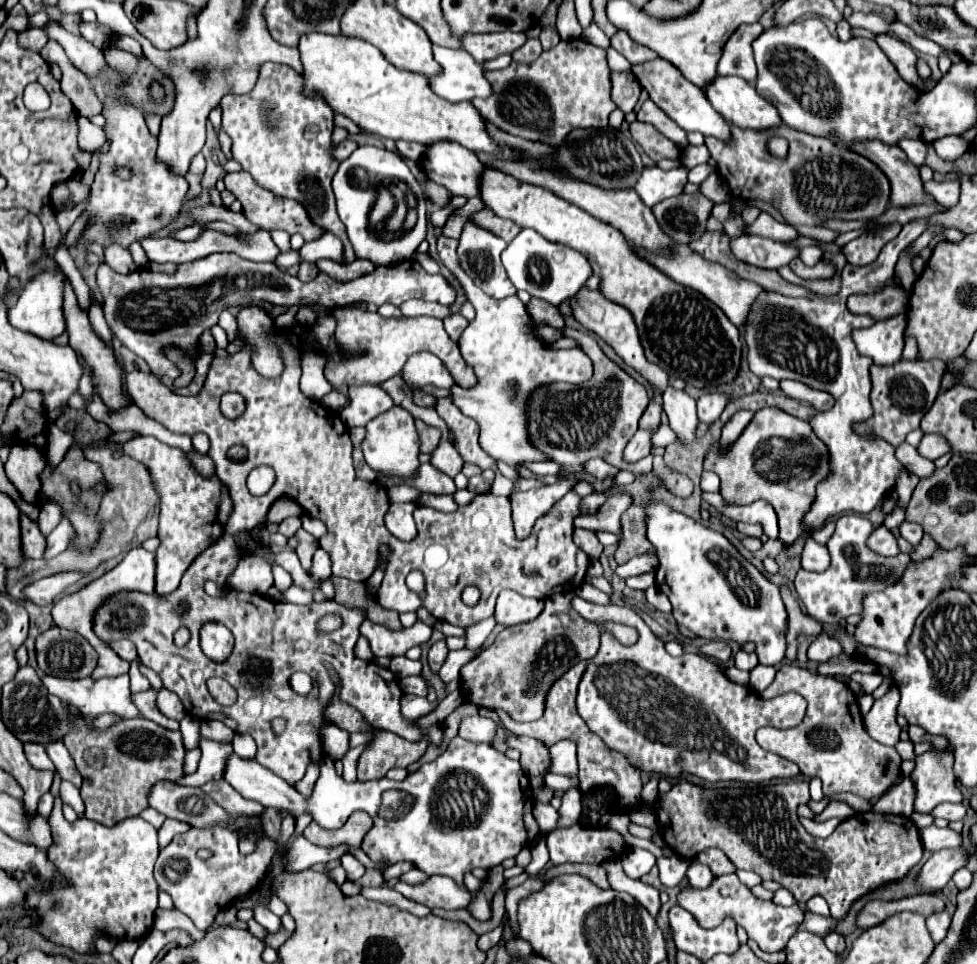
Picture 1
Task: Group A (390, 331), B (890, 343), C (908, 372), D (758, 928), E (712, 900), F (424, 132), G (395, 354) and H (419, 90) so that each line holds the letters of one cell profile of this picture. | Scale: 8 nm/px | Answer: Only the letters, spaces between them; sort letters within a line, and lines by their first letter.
A G
B
C
D E
F H

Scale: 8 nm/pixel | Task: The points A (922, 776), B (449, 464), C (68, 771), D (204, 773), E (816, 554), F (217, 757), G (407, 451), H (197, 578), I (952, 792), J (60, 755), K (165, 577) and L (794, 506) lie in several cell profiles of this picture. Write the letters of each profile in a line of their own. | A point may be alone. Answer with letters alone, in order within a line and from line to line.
A I
B
C J
D F
E
G
H
K
L

